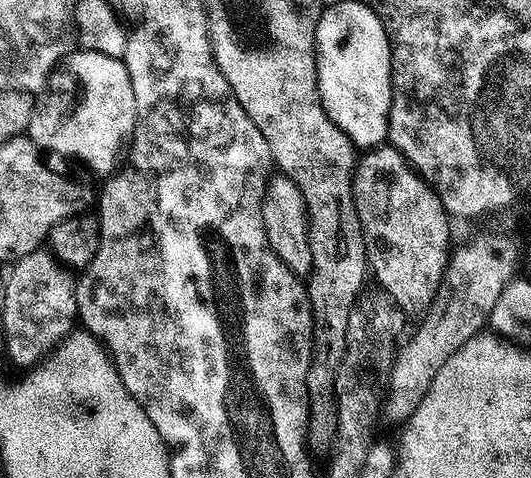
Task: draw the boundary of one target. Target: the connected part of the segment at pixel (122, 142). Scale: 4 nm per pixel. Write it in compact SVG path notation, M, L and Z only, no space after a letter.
M77 48L52 70L46 89L44 102L32 110L27 136L41 151L77 157L96 173L115 174L121 164L120 152L125 152L136 132L134 87L123 60Z

